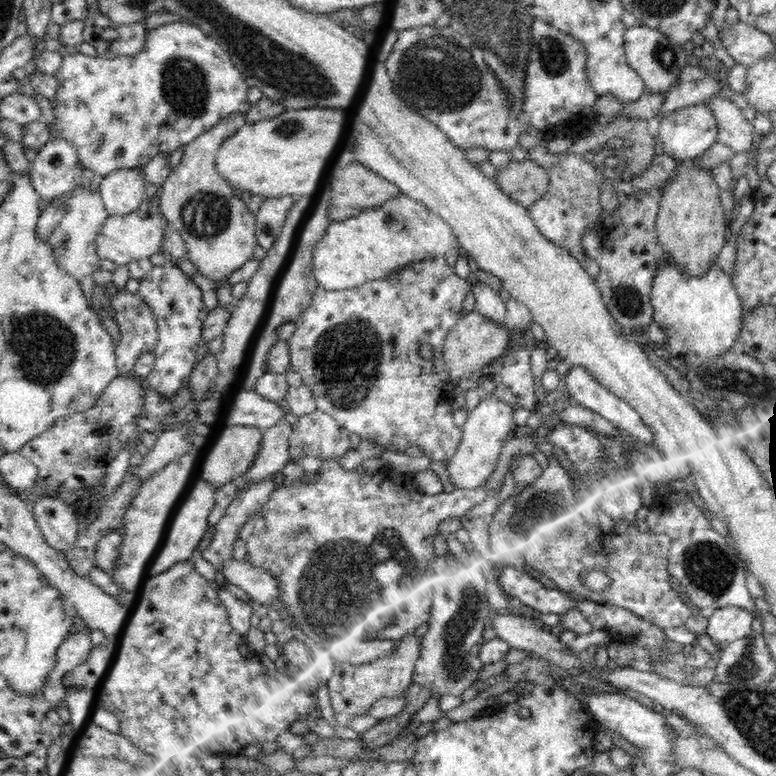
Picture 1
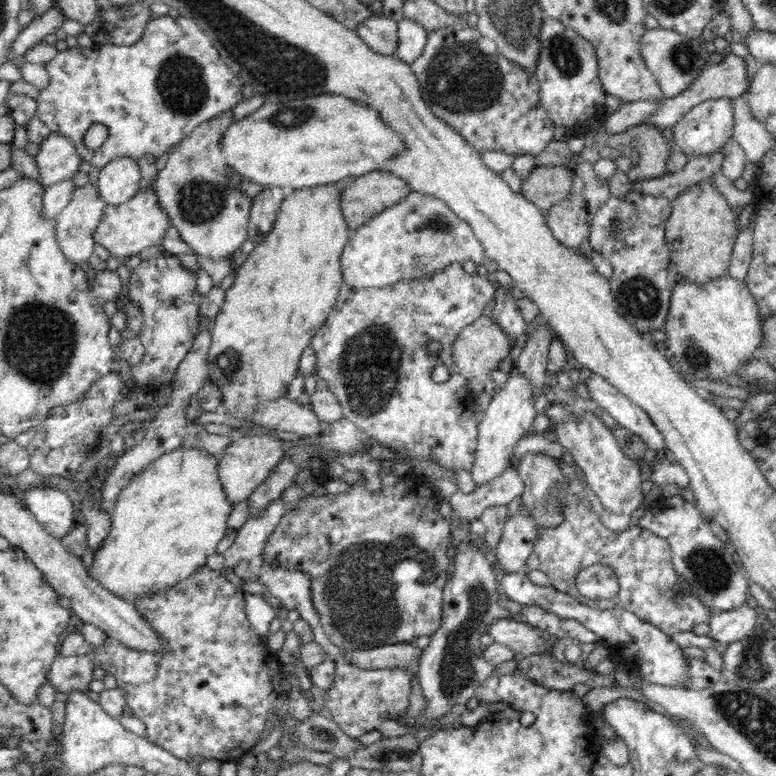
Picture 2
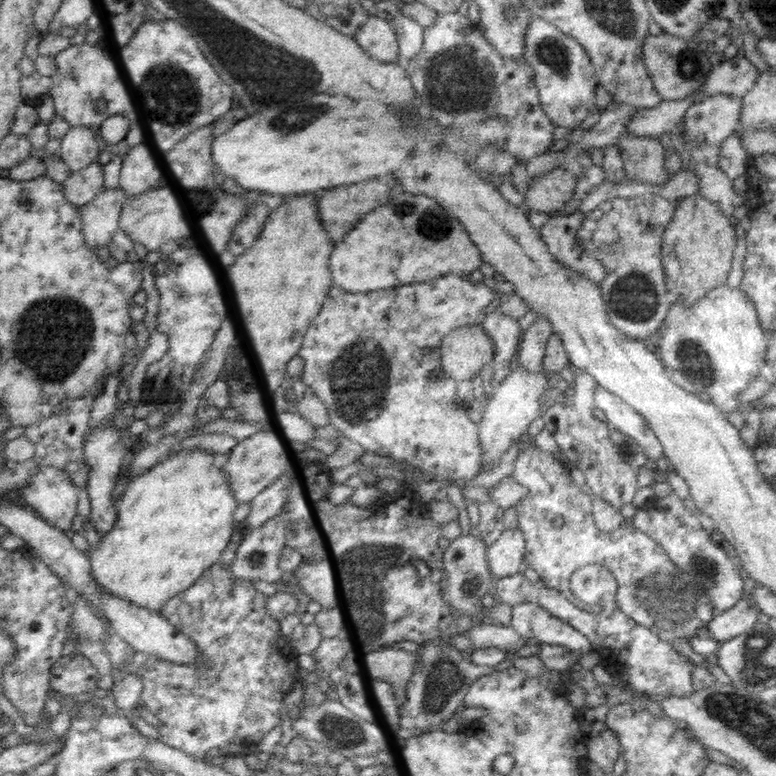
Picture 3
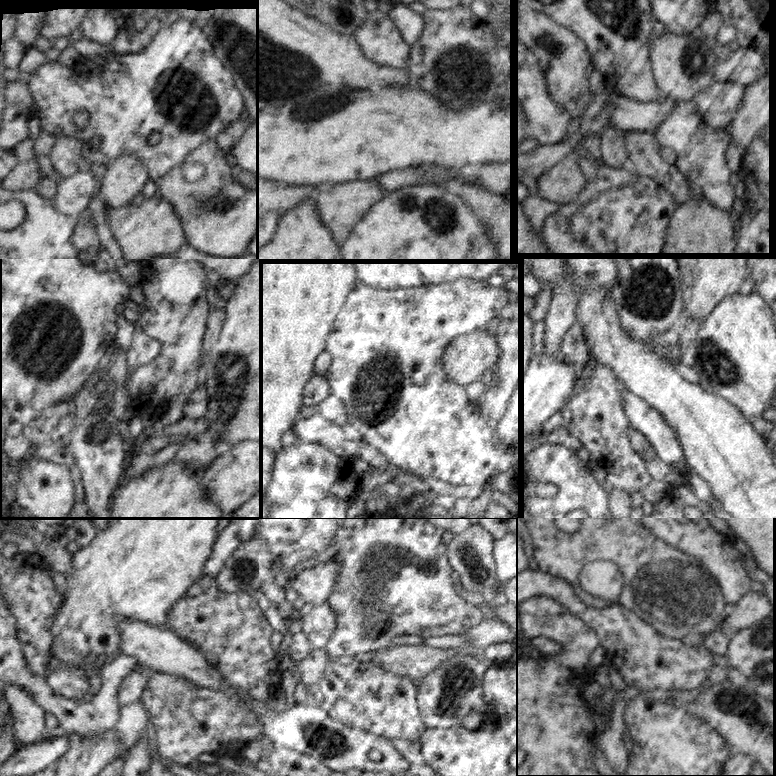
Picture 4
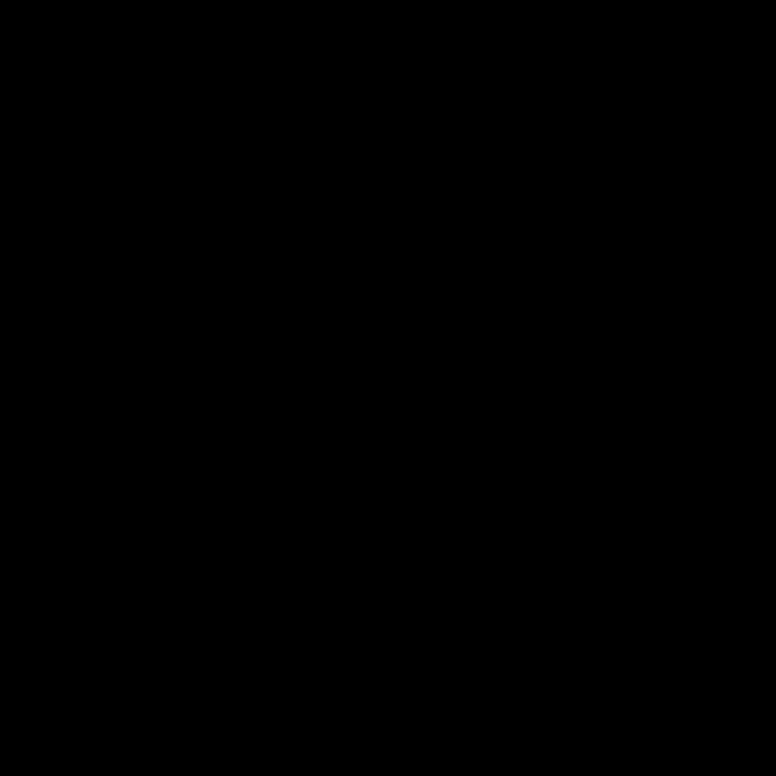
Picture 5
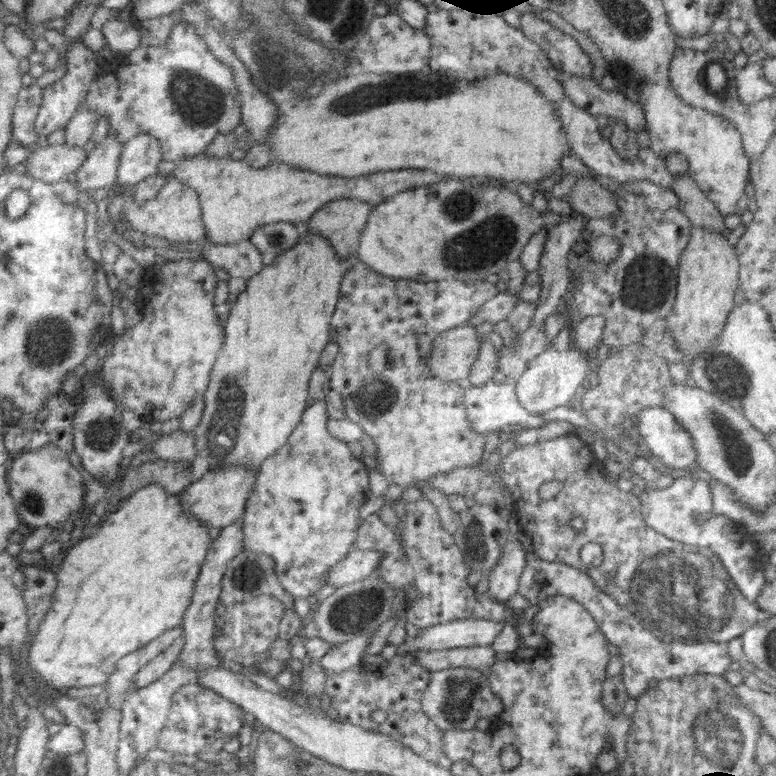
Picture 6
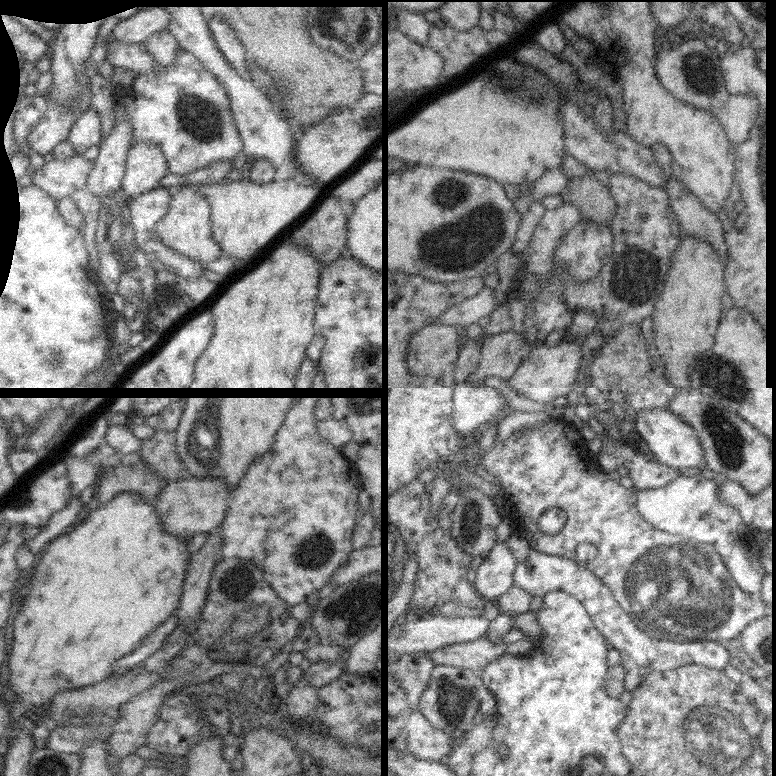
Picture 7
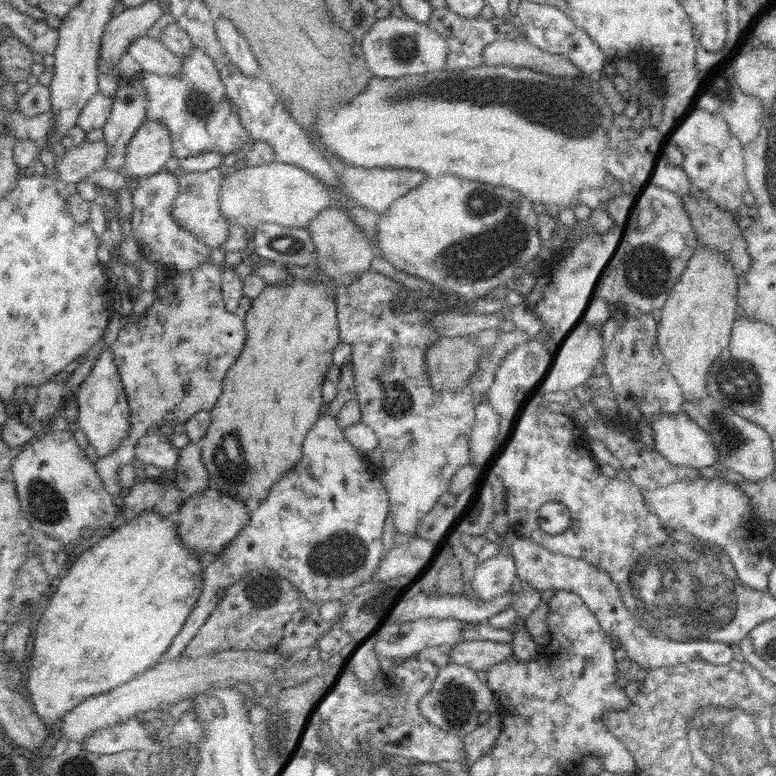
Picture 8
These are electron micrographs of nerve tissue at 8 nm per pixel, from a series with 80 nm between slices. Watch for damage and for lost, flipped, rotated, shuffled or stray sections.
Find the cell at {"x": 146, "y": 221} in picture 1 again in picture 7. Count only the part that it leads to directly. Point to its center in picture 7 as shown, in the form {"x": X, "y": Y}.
{"x": 189, "y": 230}

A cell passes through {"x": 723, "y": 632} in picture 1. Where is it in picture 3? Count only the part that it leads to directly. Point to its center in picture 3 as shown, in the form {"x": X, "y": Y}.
{"x": 737, "y": 621}

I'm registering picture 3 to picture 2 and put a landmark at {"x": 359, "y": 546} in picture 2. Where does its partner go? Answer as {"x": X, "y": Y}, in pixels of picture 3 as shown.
{"x": 347, "y": 551}

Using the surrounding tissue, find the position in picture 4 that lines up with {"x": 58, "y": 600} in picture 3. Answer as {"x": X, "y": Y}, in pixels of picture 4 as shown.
{"x": 53, "y": 604}

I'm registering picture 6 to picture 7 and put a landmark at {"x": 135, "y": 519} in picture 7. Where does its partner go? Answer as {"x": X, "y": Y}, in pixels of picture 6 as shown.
{"x": 153, "y": 522}

